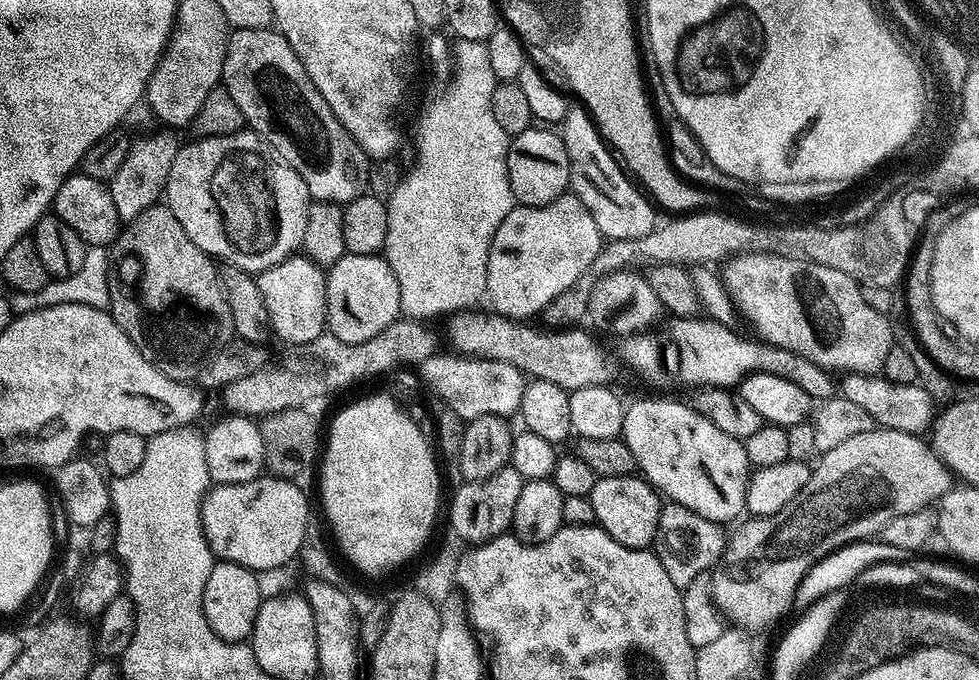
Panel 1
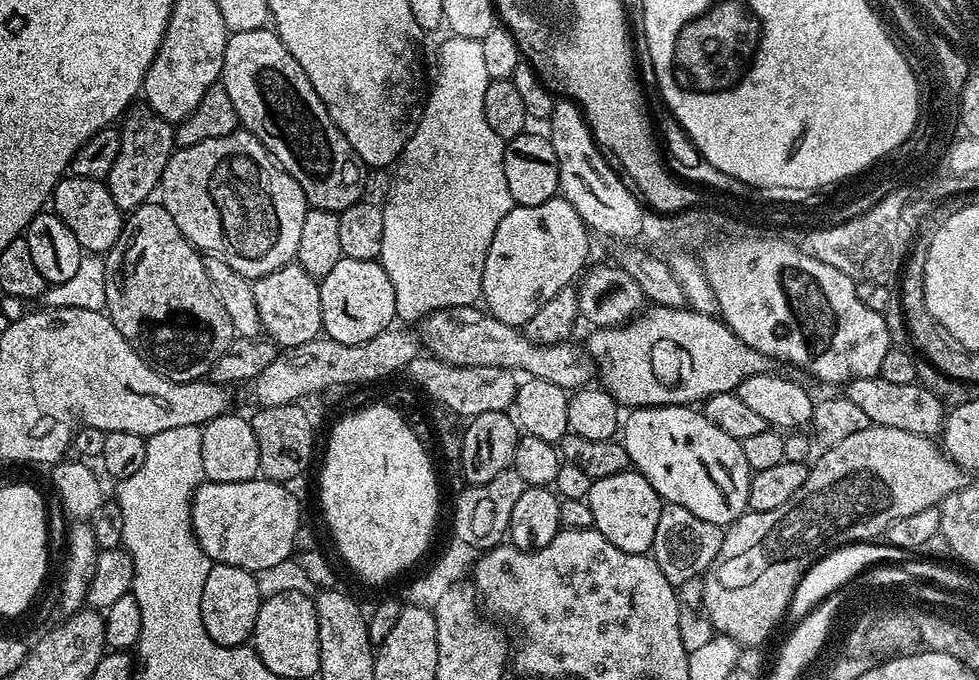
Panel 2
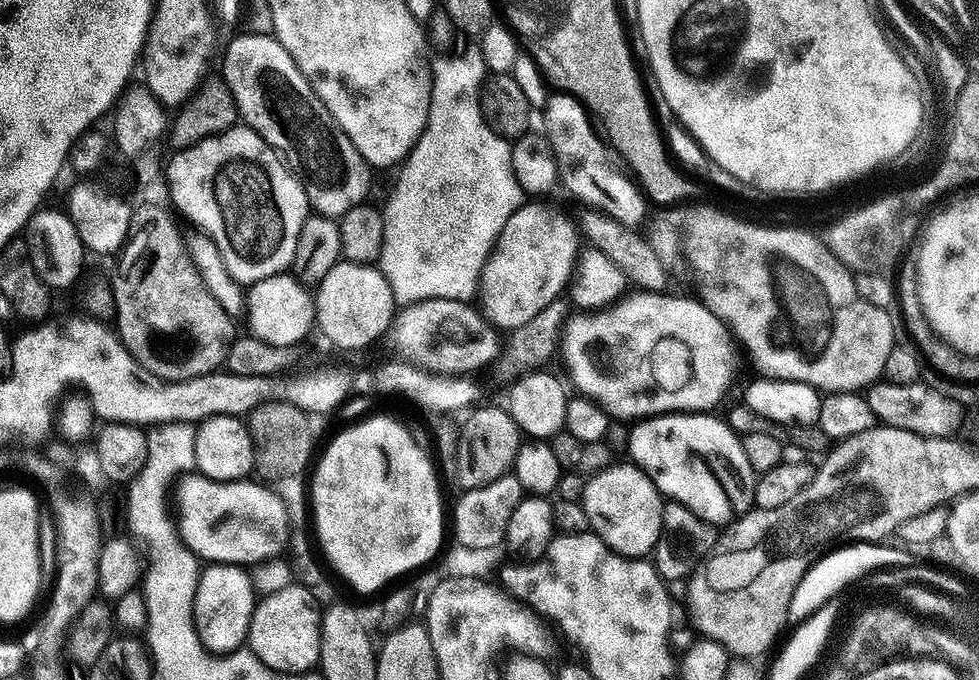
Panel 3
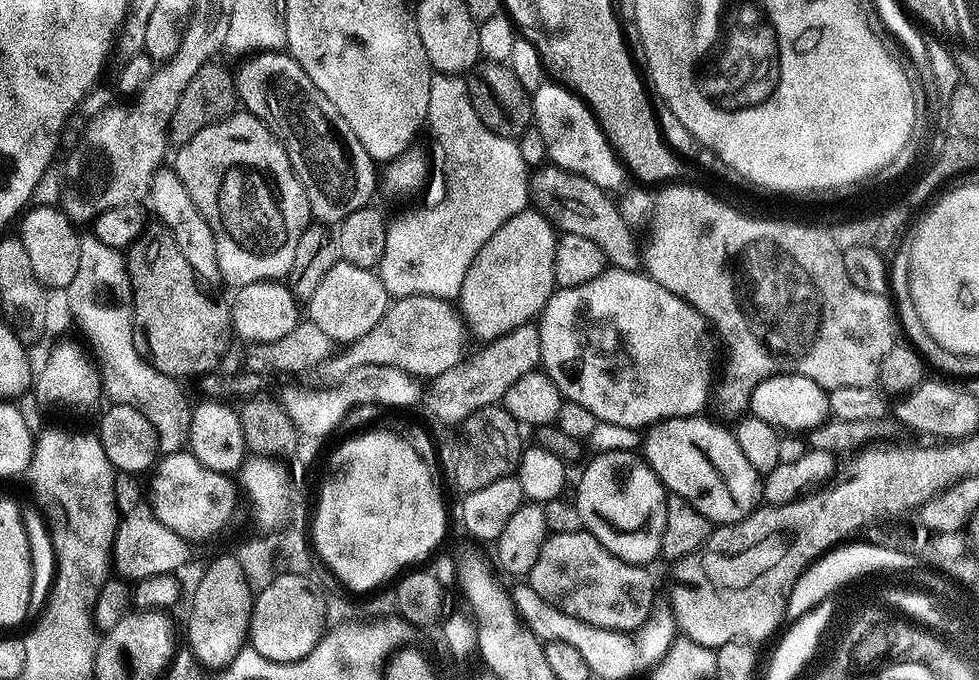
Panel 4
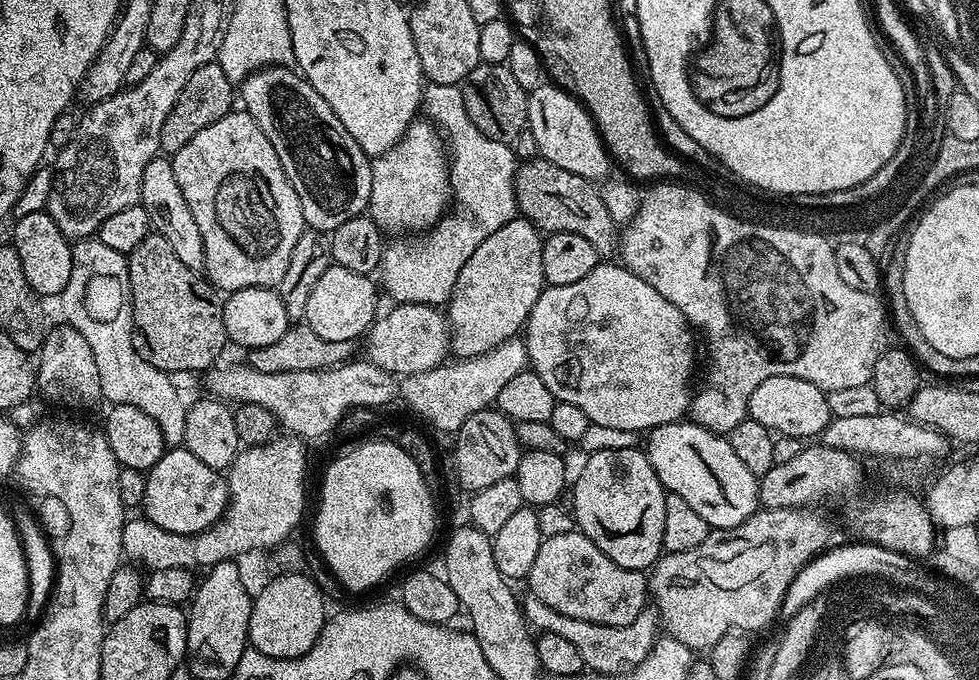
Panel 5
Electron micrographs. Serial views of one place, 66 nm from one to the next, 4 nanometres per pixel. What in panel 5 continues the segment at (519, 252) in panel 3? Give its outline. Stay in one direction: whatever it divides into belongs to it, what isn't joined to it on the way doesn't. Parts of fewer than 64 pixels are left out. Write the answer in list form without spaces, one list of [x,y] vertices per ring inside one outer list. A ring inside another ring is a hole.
[[[517,218],[506,222],[490,238],[466,258],[466,266],[458,274],[458,282],[454,282],[452,296],[446,305],[448,318],[448,330],[450,333],[450,352],[456,358],[469,358],[481,356],[490,350],[494,350],[502,342],[513,339],[516,332],[525,327],[528,323],[530,310],[534,310],[534,304],[544,293],[546,281],[542,268],[542,254],[544,253],[545,237],[539,228],[526,219]]]

